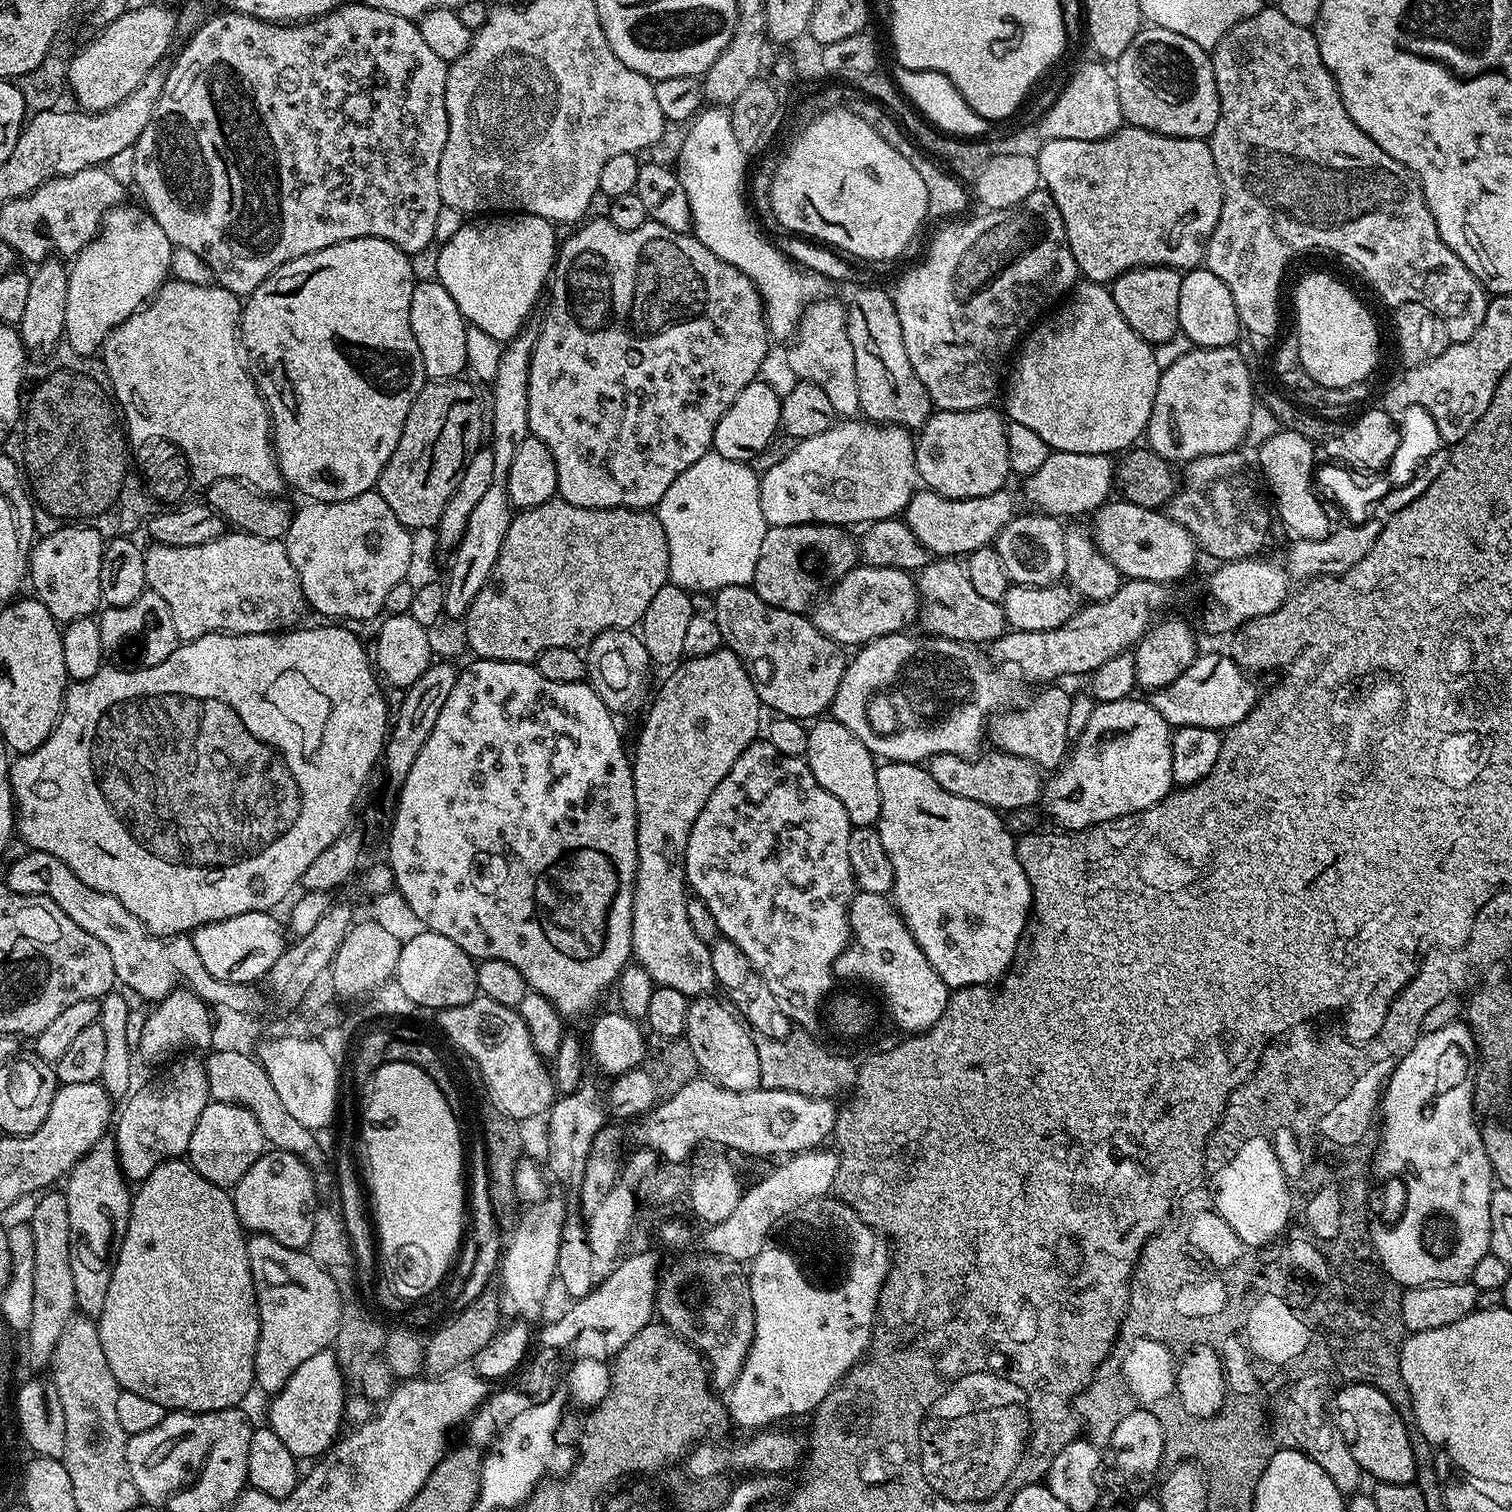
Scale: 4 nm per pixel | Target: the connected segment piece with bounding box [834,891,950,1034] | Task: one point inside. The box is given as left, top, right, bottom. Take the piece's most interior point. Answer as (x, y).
(881, 950)

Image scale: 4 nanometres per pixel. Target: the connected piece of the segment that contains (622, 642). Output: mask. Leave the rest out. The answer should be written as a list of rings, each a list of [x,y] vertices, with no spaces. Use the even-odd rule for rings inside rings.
[[[627,628],[608,629],[598,634],[586,647],[587,683],[591,684],[598,698],[602,698],[602,702],[614,714],[636,712],[640,703],[642,708],[649,695],[648,668],[650,669],[650,661],[646,646],[635,631]]]

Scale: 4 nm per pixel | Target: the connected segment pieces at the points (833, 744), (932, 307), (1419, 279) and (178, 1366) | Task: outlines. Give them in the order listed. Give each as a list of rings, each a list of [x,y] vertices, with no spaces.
[[[820,718],[808,728],[808,754],[806,757],[814,778],[822,790],[830,790],[846,810],[853,828],[870,828],[880,819],[877,757],[861,740],[854,738],[846,726],[837,720]]]
[[[1047,190],[1032,192],[1013,208],[993,208],[981,213],[981,216],[969,215],[940,226],[928,244],[924,261],[914,265],[892,292],[910,366],[914,366],[914,374],[922,386],[926,386],[933,405],[942,412],[989,407],[996,391],[999,388],[1001,391],[1002,377],[1014,349],[1033,327],[1034,321],[1041,315],[1039,312],[1047,304],[1055,305],[1078,283],[1074,254],[1070,254],[1070,242],[1066,238],[1066,226]]]
[[[1265,6],[1258,14],[1238,22],[1223,36],[1215,48],[1211,49],[1212,65],[1214,66],[1214,82],[1218,88],[1218,102],[1220,103],[1221,125],[1236,128],[1236,168],[1227,169],[1226,191],[1224,205],[1218,218],[1218,226],[1214,226],[1214,234],[1208,239],[1208,248],[1204,251],[1204,264],[1230,290],[1234,298],[1234,306],[1238,310],[1243,331],[1253,332],[1256,336],[1272,336],[1280,328],[1280,279],[1284,276],[1284,267],[1295,258],[1296,252],[1312,252],[1317,248],[1320,252],[1333,252],[1344,260],[1349,260],[1360,271],[1360,276],[1385,300],[1389,306],[1405,304],[1406,302],[1426,302],[1428,307],[1435,310],[1446,321],[1450,329],[1451,343],[1466,342],[1474,338],[1474,334],[1482,326],[1486,318],[1486,310],[1490,293],[1466,270],[1466,262],[1442,242],[1442,234],[1438,234],[1438,226],[1434,222],[1434,214],[1430,214],[1430,206],[1424,197],[1424,191],[1416,176],[1402,162],[1394,162],[1378,142],[1374,142],[1346,114],[1344,103],[1340,97],[1340,91],[1336,80],[1330,74],[1330,70],[1322,62],[1320,47],[1316,41],[1316,33],[1312,28],[1294,26],[1294,22],[1288,21],[1279,7]]]
[[[184,1158],[162,1162],[137,1188],[140,1189],[135,1189],[132,1197],[130,1222],[120,1252],[116,1255],[110,1290],[106,1290],[106,1306],[102,1306],[102,1314],[96,1326],[98,1338],[102,1342],[102,1354],[106,1354],[106,1362],[110,1366],[110,1374],[114,1374],[123,1391],[142,1394],[142,1398],[158,1402],[158,1406],[165,1410],[217,1412],[243,1405],[244,1395],[250,1390],[253,1391],[256,1378],[254,1358],[260,1333],[260,1315],[252,1281],[252,1263],[248,1257],[248,1236],[244,1225],[236,1217],[231,1195],[225,1189],[202,1178],[202,1174],[198,1174],[198,1170],[194,1170]]]

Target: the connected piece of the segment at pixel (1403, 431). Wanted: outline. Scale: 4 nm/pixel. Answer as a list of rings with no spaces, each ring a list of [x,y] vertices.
[[[1408,406],[1401,409],[1398,416],[1398,427],[1400,430],[1400,438],[1398,448],[1394,452],[1394,458],[1386,469],[1386,474],[1390,476],[1392,482],[1388,482],[1382,474],[1374,474],[1372,478],[1368,478],[1366,474],[1357,472],[1354,474],[1340,466],[1328,464],[1322,465],[1315,471],[1315,485],[1323,492],[1328,492],[1335,502],[1346,512],[1349,523],[1361,524],[1371,517],[1370,512],[1372,505],[1376,505],[1383,501],[1387,492],[1393,487],[1404,487],[1412,480],[1414,474],[1420,469],[1421,465],[1431,456],[1441,449],[1442,441],[1438,434],[1438,428],[1434,423],[1434,418],[1430,416],[1430,412],[1422,406]]]

